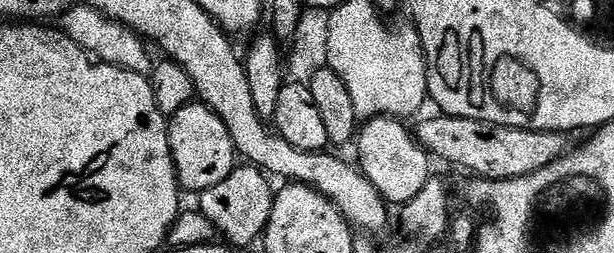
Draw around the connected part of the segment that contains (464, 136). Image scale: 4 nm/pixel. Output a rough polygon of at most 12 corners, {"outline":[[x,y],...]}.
{"outline":[[434,114],[416,139],[435,161],[484,180],[544,170],[561,132]]}

